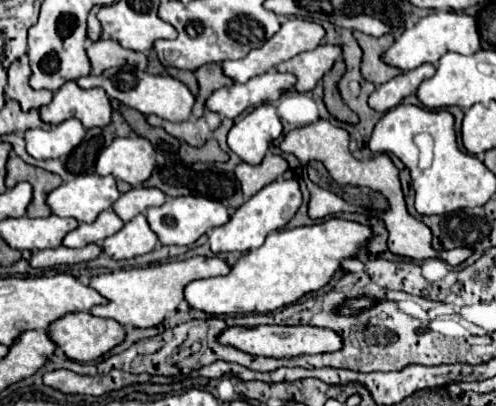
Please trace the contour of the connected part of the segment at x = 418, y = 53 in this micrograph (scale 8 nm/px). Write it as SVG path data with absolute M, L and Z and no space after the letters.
M433 12L425 18L421 18L413 28L405 30L399 40L395 40L385 50L385 64L401 68L401 70L413 70L421 64L435 64L445 52L459 52L459 54L475 54L479 50L479 32L477 24L471 16L461 12Z

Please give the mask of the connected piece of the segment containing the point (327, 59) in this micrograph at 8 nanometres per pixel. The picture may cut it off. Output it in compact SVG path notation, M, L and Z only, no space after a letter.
M321 44L315 50L301 52L291 60L285 60L277 66L279 72L291 72L295 74L295 90L297 92L309 92L315 88L315 84L331 70L337 56L341 56L339 46Z

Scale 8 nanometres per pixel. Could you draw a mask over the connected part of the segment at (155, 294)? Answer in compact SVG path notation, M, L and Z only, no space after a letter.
M193 256L187 260L173 260L163 264L153 264L147 268L131 268L131 270L119 270L119 272L107 272L97 274L89 280L89 286L95 288L101 296L107 298L107 304L93 306L89 312L93 316L101 318L113 318L115 322L123 326L135 326L135 328L149 328L163 322L167 312L177 310L179 302L183 302L183 288L201 278L213 278L223 276L231 268L225 264L219 256Z

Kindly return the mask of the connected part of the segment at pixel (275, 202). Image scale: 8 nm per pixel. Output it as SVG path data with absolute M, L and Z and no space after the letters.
M277 178L275 182L261 188L255 196L251 196L251 200L247 200L243 206L239 206L227 224L217 226L209 232L209 246L213 254L249 252L249 250L259 248L265 242L269 232L283 228L295 216L301 202L303 202L303 196L299 190L299 182L295 178L291 180Z

